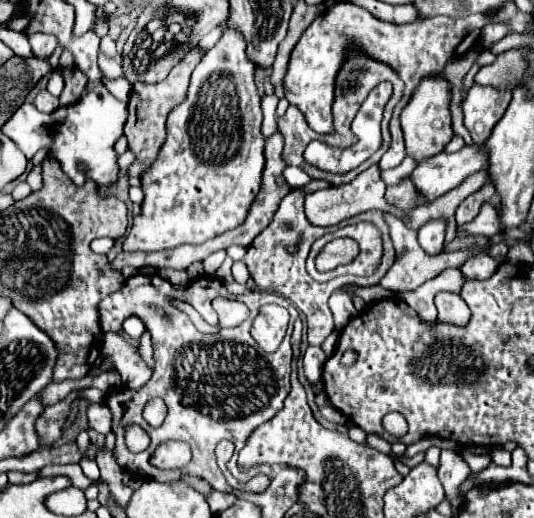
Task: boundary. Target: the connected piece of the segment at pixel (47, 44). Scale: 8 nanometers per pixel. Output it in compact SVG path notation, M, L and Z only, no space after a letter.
M41 32L29 34L28 39L33 53L38 58L46 59L47 56L51 56L53 50L57 48L55 38L53 38L53 36L47 36L47 34L41 34Z

